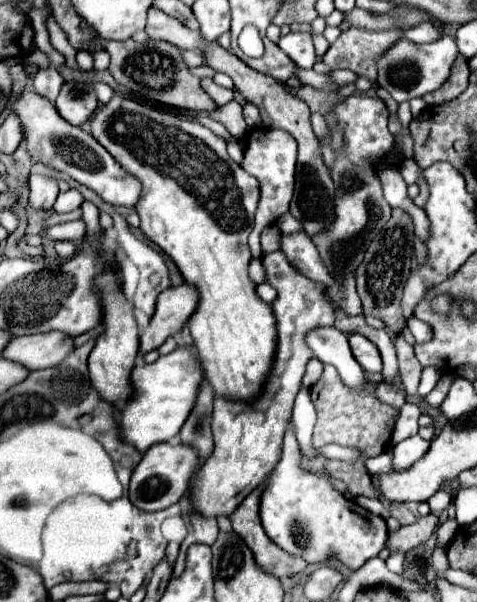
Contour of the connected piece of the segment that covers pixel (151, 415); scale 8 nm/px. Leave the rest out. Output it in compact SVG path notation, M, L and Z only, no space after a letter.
M179 346L167 356L159 356L153 364L137 364L131 374L131 384L135 388L133 398L125 404L121 416L121 436L125 442L133 444L137 450L145 452L153 444L173 440L181 426L185 424L191 408L195 406L199 388L203 382L201 362L197 358L195 348Z

